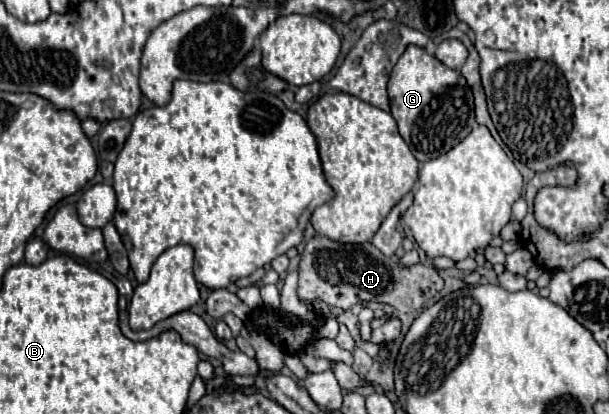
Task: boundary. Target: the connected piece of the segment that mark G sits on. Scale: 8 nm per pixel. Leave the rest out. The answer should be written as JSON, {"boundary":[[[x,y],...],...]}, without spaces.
{"boundary":[[[409,46],[389,76],[391,116],[397,122],[401,138],[409,144],[419,162],[433,160],[453,144],[459,144],[475,126],[473,94],[461,72],[447,68],[435,56],[429,56],[419,46]]]}

